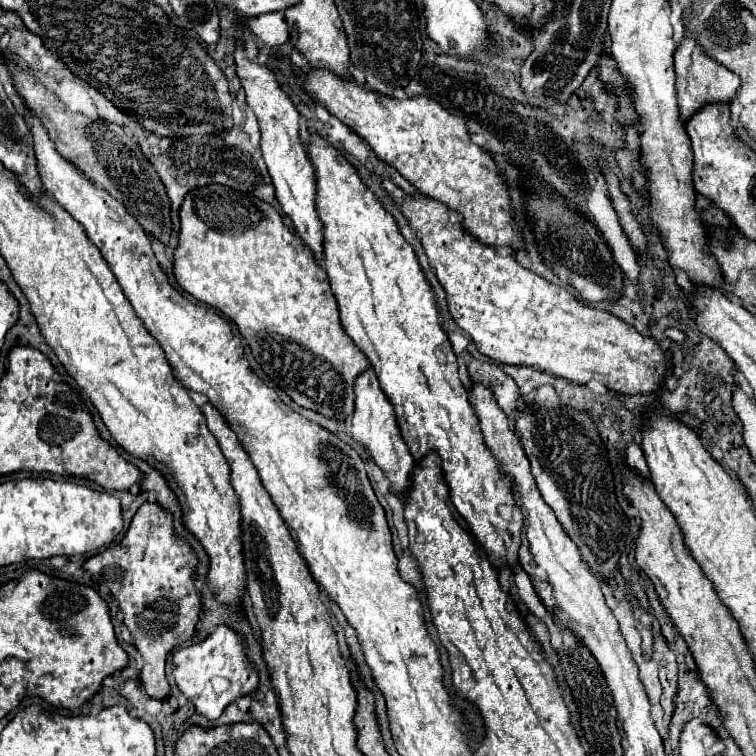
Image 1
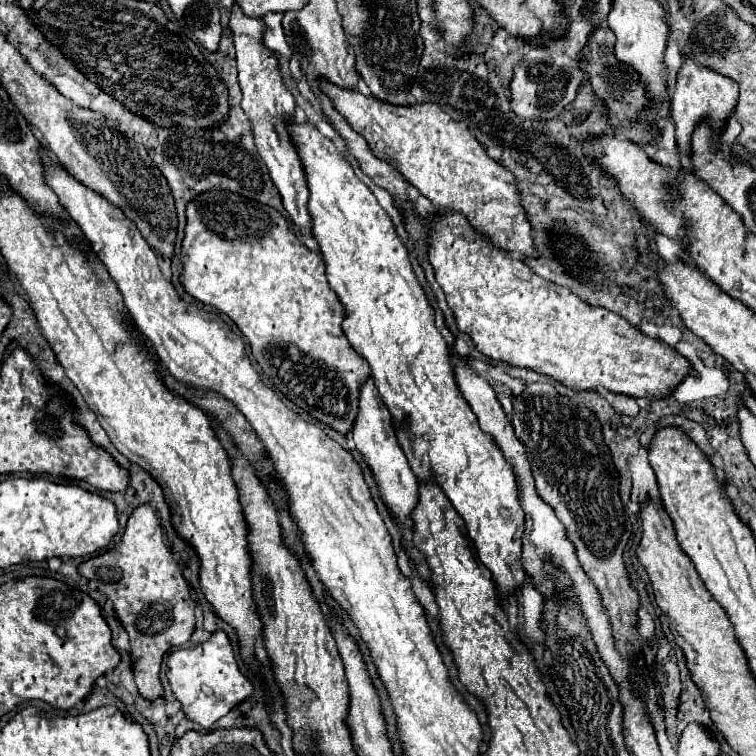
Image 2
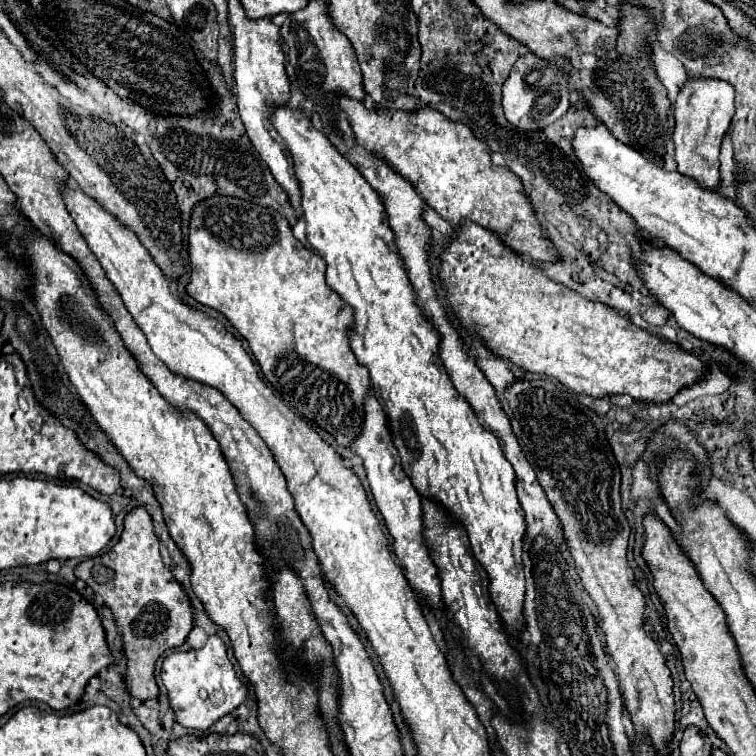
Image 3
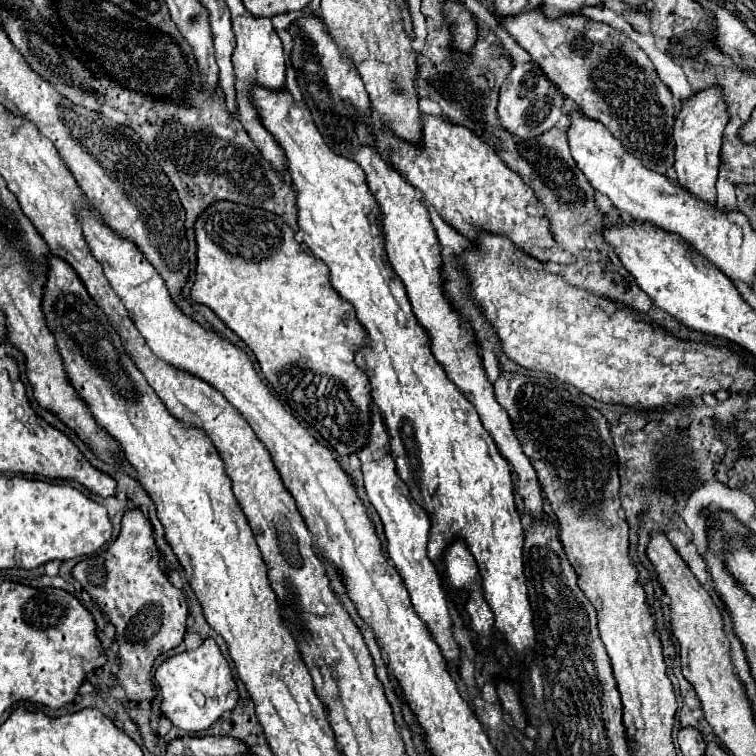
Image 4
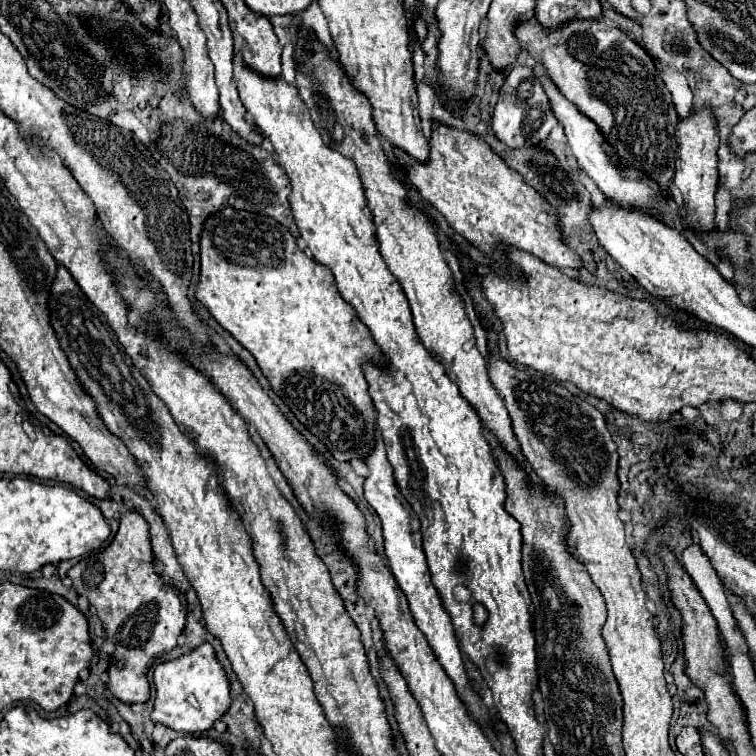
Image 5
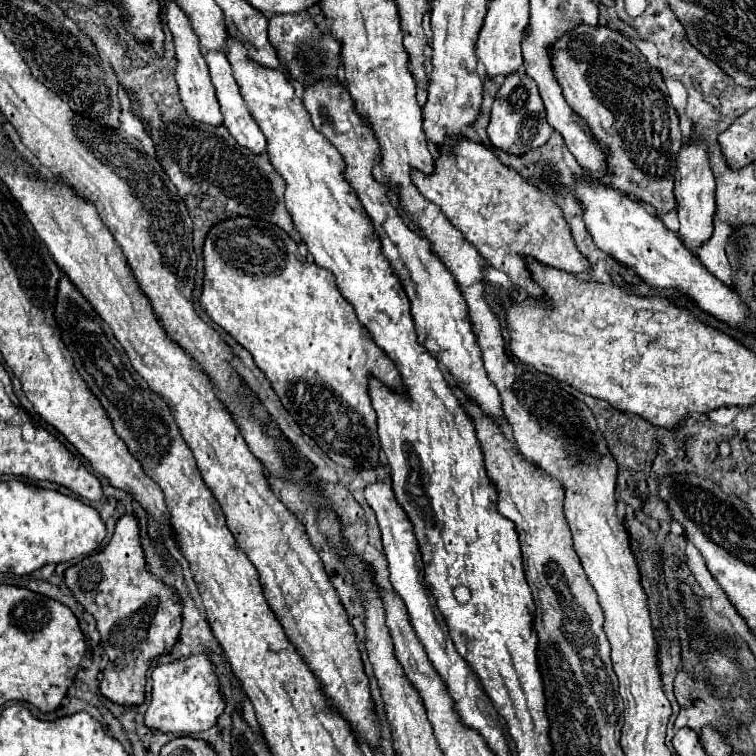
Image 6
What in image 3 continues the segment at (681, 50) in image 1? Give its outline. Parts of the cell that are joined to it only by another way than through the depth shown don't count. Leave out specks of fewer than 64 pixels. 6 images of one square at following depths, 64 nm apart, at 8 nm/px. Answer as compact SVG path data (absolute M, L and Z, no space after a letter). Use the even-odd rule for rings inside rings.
M692 78L684 82L682 90L676 96L674 102L674 118L676 118L676 128L672 134L672 140L676 144L676 162L678 162L678 172L692 176L706 188L718 188L720 180L720 142L730 126L730 120L734 116L734 88L732 84L718 80L718 78Z

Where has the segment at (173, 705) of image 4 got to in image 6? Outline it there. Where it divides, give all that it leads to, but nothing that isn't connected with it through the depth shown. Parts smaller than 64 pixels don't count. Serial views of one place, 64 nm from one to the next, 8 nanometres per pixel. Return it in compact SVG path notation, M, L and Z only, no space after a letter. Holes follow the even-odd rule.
M198 652L188 658L156 666L152 670L152 702L146 712L146 726L162 732L186 732L198 734L210 730L218 716L224 712L226 700L220 692L220 680L216 666L212 664L208 652Z

